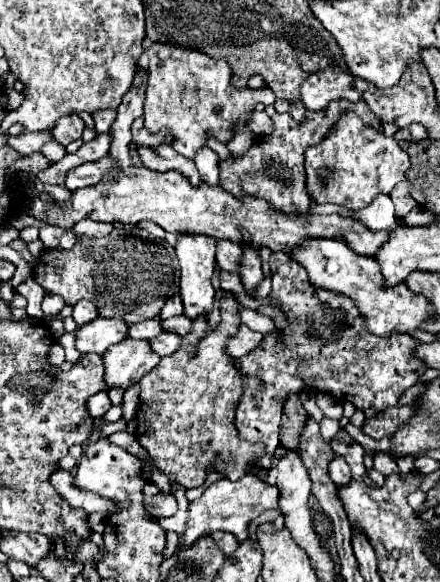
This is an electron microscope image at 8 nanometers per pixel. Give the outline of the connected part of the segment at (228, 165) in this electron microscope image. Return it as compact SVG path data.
M335 101L329 105L329 109L319 111L319 113L307 113L307 121L303 125L295 123L293 117L289 113L275 113L273 115L273 133L267 137L261 137L243 157L235 157L235 159L227 159L221 161L221 187L225 191L229 191L235 197L261 197L265 199L273 209L277 211L297 211L297 213L307 213L311 207L311 199L305 191L305 169L303 169L303 153L307 147L321 143L321 139L325 139L325 133L329 133L337 119L341 117L343 111L355 111L359 115L359 119L363 119L365 125L375 127L377 133L383 133L383 125L381 119L377 119L377 115L373 115L373 111L369 109L369 105L365 101Z

